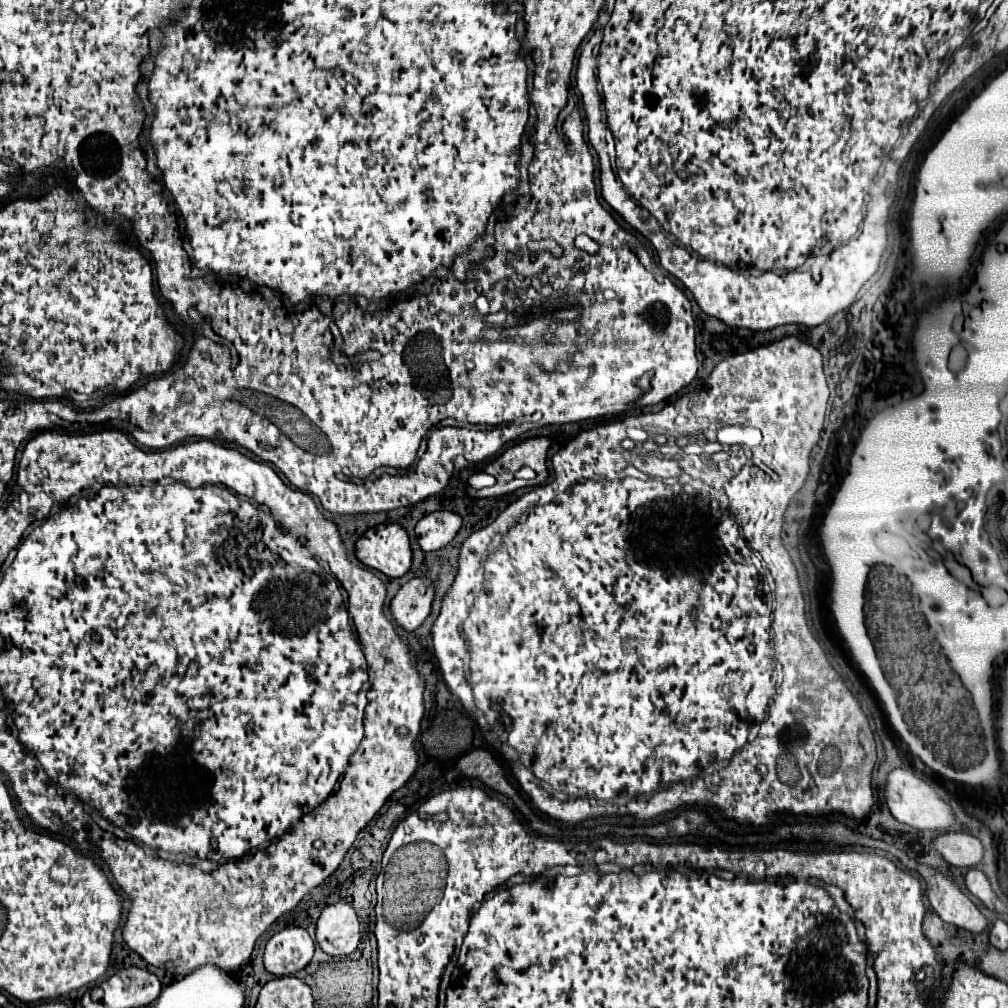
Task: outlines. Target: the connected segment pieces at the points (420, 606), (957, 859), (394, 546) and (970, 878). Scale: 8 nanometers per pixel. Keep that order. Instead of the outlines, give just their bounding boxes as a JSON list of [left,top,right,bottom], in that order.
[[389,578,433,632],[931,832,983,868],[355,524,411,578],[965,870,995,906]]

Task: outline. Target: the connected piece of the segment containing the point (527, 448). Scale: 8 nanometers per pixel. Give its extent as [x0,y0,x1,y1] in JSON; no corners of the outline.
[467,438,549,498]

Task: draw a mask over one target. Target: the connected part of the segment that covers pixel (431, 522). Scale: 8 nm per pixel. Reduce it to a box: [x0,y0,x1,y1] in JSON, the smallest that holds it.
[415,510,461,552]

